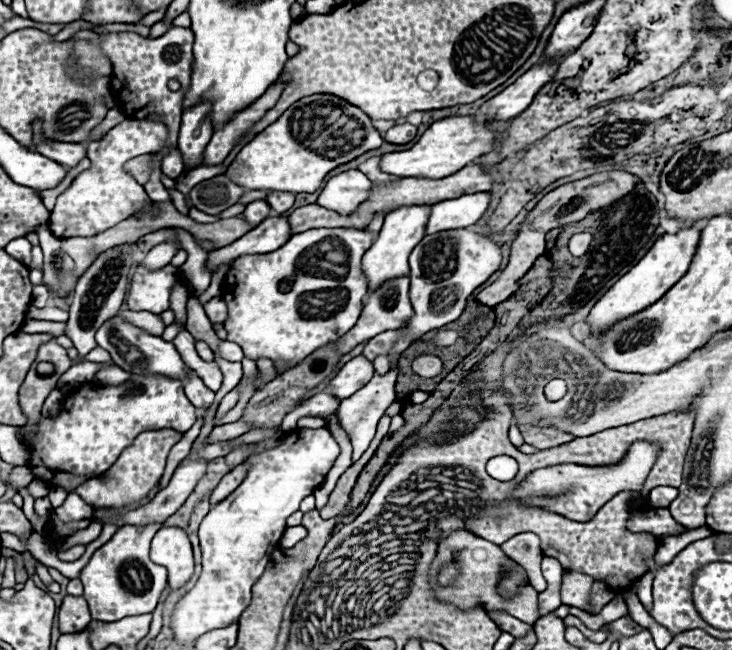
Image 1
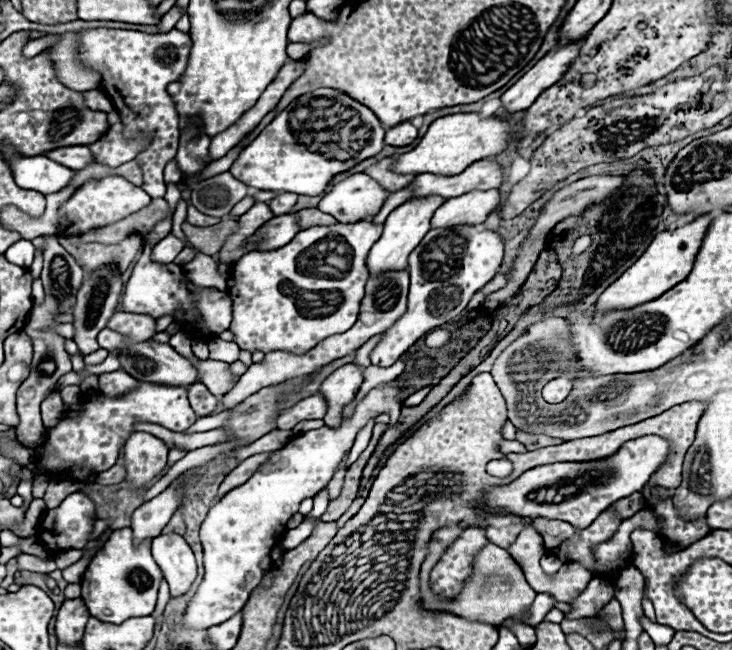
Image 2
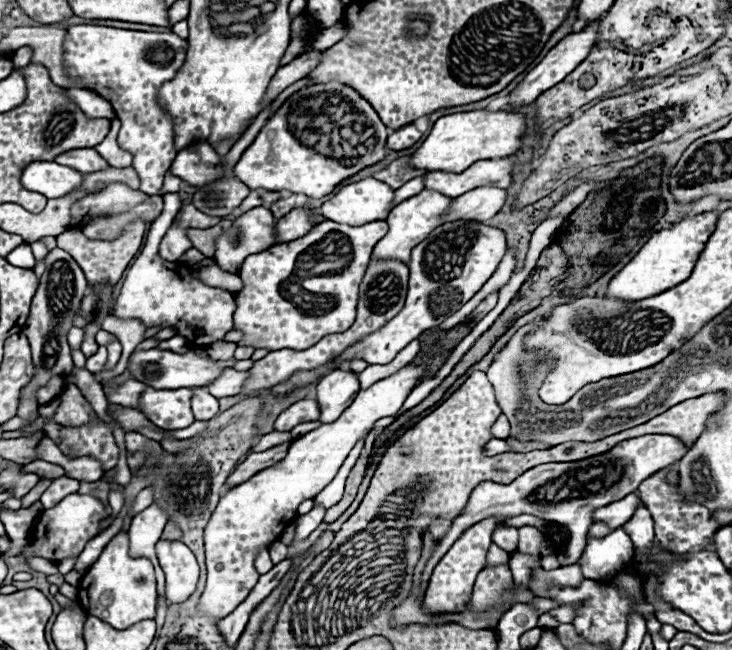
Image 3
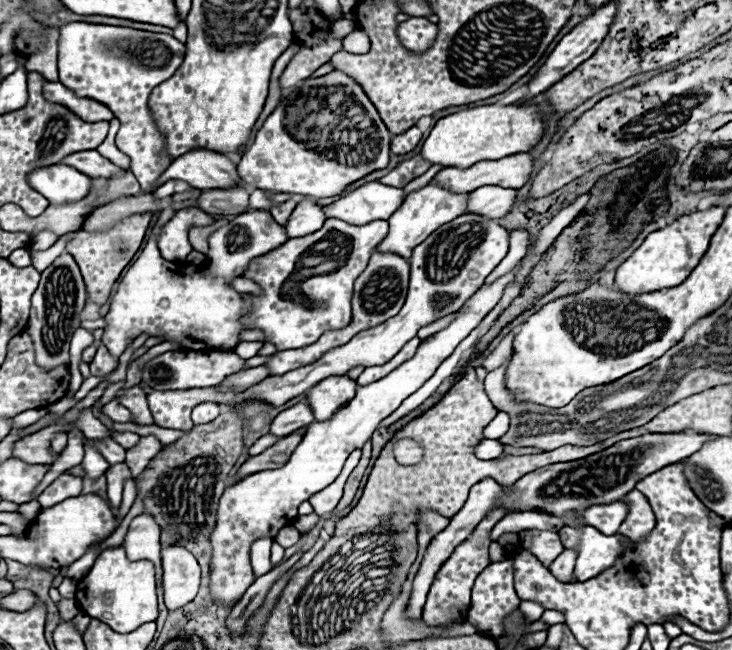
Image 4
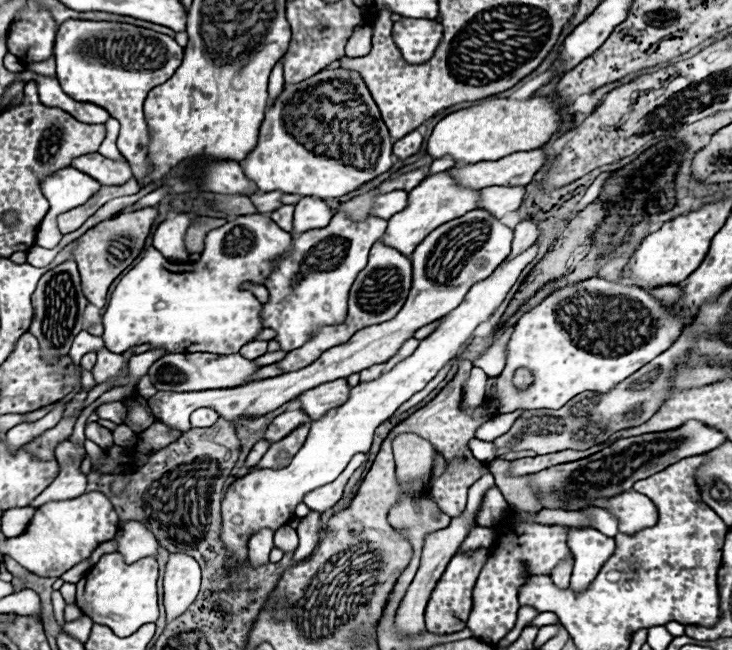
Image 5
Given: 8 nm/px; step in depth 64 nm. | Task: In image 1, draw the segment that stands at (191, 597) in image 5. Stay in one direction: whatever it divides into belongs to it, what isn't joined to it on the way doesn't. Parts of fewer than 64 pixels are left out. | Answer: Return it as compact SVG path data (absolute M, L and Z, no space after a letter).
M178 526L160 528L156 532L152 538L150 558L168 570L170 588L180 588L194 572L192 544L188 540L188 534Z

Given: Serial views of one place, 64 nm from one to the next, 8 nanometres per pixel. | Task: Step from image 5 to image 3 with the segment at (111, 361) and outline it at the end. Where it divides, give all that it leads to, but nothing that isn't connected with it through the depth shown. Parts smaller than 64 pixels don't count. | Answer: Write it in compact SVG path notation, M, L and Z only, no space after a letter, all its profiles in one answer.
M100 346L96 354L92 354L90 358L86 358L86 368L96 374L96 372L100 372L104 368L104 362L106 362L106 348Z

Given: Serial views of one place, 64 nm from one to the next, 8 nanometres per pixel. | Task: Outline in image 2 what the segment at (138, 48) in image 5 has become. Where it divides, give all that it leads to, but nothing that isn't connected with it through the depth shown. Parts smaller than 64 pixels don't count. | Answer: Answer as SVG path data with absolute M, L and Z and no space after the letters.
M90 28L80 30L80 60L86 66L102 72L102 88L114 102L116 112L122 116L126 124L126 136L134 136L138 132L150 134L152 144L146 152L138 154L138 162L144 170L144 184L152 198L164 198L166 184L162 178L162 170L168 160L176 156L178 150L178 112L174 98L166 92L166 86L174 80L180 80L188 66L190 56L190 34L180 30L170 30L166 34L144 34L136 30L108 30L108 28Z

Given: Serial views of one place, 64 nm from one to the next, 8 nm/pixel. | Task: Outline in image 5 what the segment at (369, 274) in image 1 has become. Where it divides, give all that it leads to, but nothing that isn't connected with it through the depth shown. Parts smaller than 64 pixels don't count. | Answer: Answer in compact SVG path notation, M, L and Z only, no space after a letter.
M440 172L434 176L424 178L410 194L408 194L408 206L394 214L388 220L388 230L382 236L382 242L398 252L402 252L404 256L410 256L414 252L414 248L438 226L442 226L448 220L454 220L458 216L464 216L466 212L474 210L474 204L478 202L478 190L470 190L470 188L458 188L454 184L454 180L450 180L448 172Z

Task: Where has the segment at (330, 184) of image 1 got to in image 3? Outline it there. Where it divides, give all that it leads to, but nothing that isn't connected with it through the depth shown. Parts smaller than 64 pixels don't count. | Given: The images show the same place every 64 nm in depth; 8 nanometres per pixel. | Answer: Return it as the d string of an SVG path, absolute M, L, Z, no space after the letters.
M362 178L360 182L340 186L332 198L318 208L318 212L328 220L358 226L386 220L392 198L394 190L390 186L376 178Z

